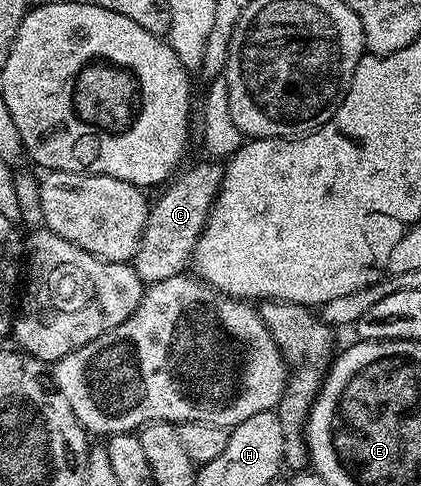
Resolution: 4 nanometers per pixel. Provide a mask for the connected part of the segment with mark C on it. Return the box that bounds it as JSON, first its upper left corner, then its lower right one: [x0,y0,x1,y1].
[131,161,225,283]

